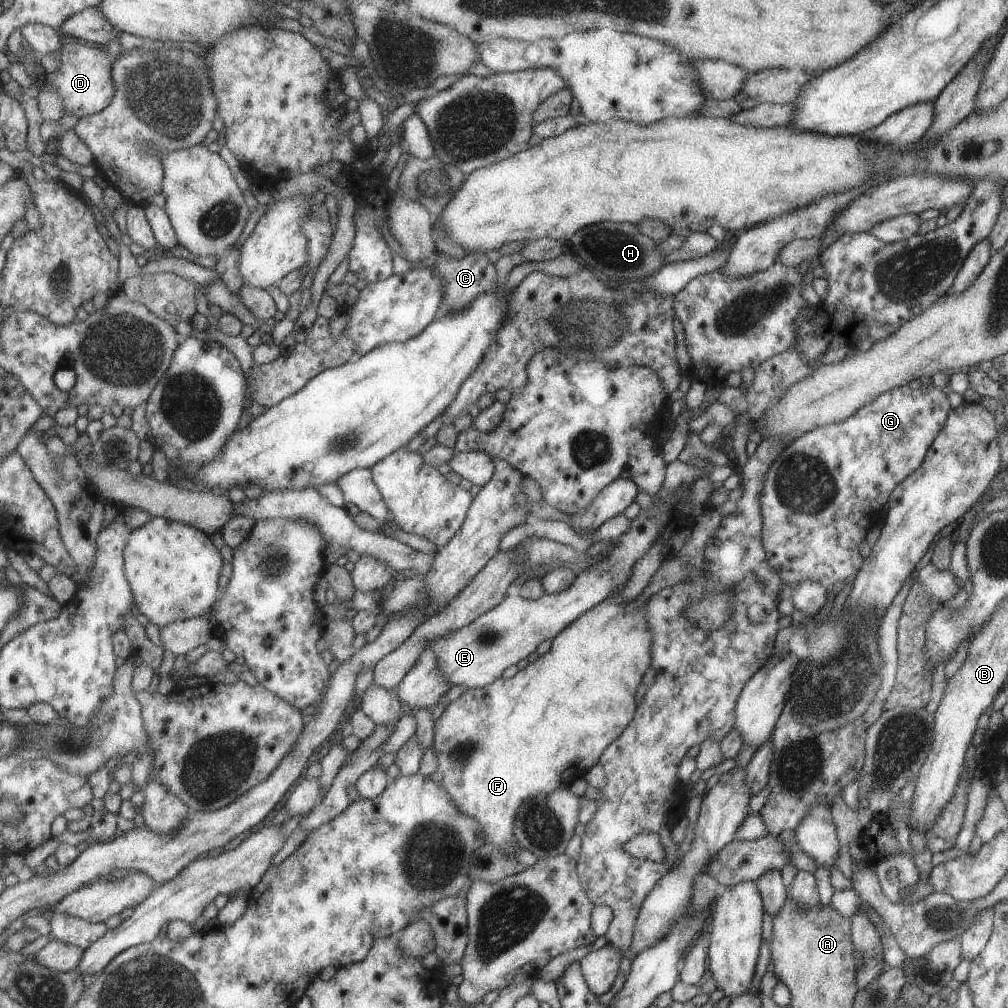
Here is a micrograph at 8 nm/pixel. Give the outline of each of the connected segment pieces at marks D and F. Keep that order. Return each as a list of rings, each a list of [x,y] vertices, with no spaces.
[[[64,40],[59,52],[59,68],[46,73],[45,78],[59,91],[65,113],[78,119],[102,111],[114,95],[111,67],[114,58],[103,48]]]
[[[621,592],[609,595],[583,614],[580,614],[571,624],[568,624],[551,640],[547,652],[538,656],[533,663],[524,663],[511,678],[497,677],[493,682],[482,687],[465,689],[456,699],[452,700],[434,721],[432,749],[436,754],[437,771],[441,773],[440,783],[453,799],[455,806],[468,817],[474,818],[480,826],[487,843],[493,843],[498,849],[513,857],[513,821],[517,807],[537,793],[548,793],[571,784],[573,779],[583,775],[586,769],[598,762],[599,755],[605,747],[621,734],[621,731],[633,718],[635,710],[635,692],[641,684],[643,674],[651,666],[650,647],[652,634],[646,619],[646,602],[639,604],[636,598],[623,600]]]

